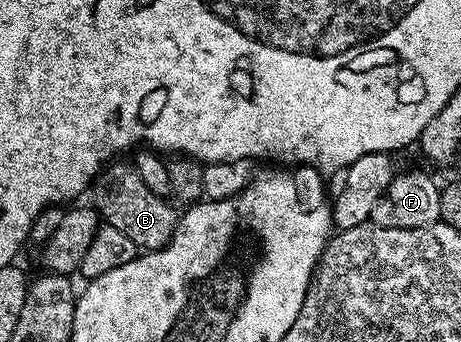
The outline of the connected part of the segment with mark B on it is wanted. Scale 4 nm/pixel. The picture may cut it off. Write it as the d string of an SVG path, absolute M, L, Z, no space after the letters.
M112 162L98 174L91 187L93 207L104 224L122 231L139 251L161 250L170 242L177 229L178 210L175 211L175 207L166 198L148 190L132 164L119 162Z

